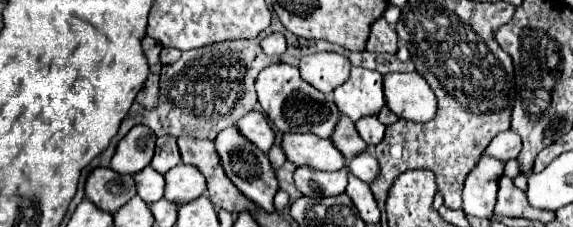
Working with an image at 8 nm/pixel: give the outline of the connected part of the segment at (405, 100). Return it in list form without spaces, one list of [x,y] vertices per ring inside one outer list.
[[[394,72],[384,76],[386,106],[398,118],[428,122],[436,116],[436,96],[418,72]]]

